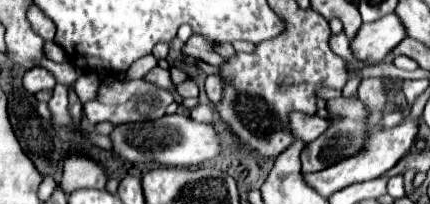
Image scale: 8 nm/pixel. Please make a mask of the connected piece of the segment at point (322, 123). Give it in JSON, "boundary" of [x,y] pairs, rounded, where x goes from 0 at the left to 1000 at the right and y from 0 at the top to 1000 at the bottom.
{"boundary":[[[677,554],[677,642],[686,681],[705,681],[714,701],[733,691],[765,632],[765,593],[747,583],[737,564],[709,564],[709,554]]]}

